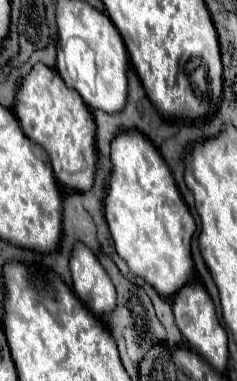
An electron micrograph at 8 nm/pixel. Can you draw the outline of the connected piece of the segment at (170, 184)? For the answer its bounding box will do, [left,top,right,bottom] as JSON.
[104,131,196,297]

